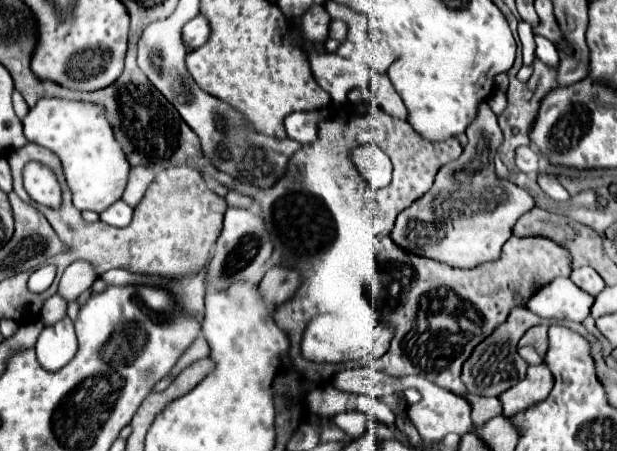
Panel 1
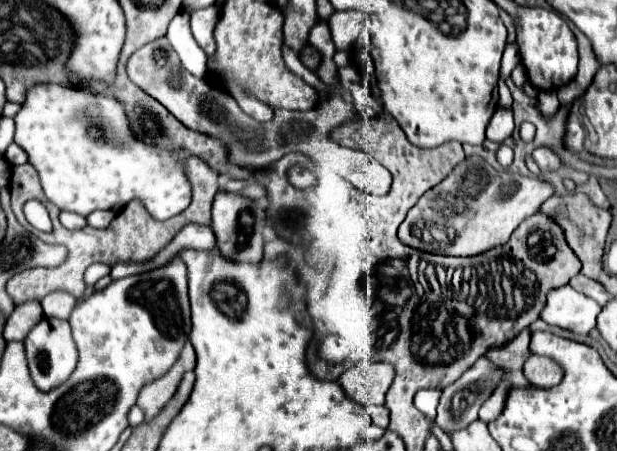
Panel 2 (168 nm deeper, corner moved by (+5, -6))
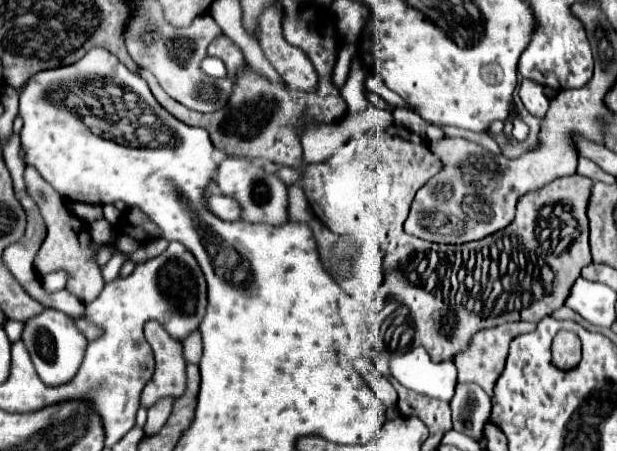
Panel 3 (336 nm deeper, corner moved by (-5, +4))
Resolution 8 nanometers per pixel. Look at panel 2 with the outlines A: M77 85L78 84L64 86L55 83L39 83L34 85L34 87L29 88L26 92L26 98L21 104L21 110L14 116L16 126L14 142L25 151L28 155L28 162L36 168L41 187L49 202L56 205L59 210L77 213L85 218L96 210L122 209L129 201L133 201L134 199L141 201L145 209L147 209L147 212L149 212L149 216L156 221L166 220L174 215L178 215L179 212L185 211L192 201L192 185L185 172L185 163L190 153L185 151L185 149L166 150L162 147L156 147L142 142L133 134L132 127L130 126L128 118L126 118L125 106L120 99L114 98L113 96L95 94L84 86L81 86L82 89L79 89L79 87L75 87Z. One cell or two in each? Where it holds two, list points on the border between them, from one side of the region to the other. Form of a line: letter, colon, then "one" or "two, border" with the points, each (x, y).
A: one

